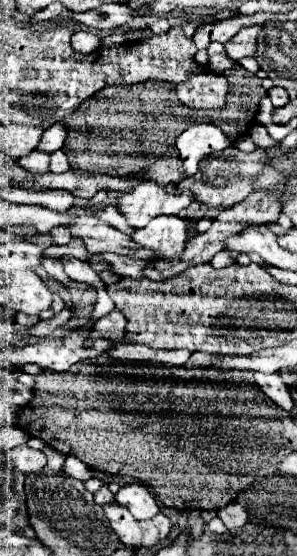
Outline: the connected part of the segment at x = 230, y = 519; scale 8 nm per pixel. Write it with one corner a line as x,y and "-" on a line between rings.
229,503
225,505
221,511
219,511
219,517
221,521
225,523
225,527
231,531
231,529
237,529
237,527
243,527
247,523
247,511
245,507
241,507
239,503

